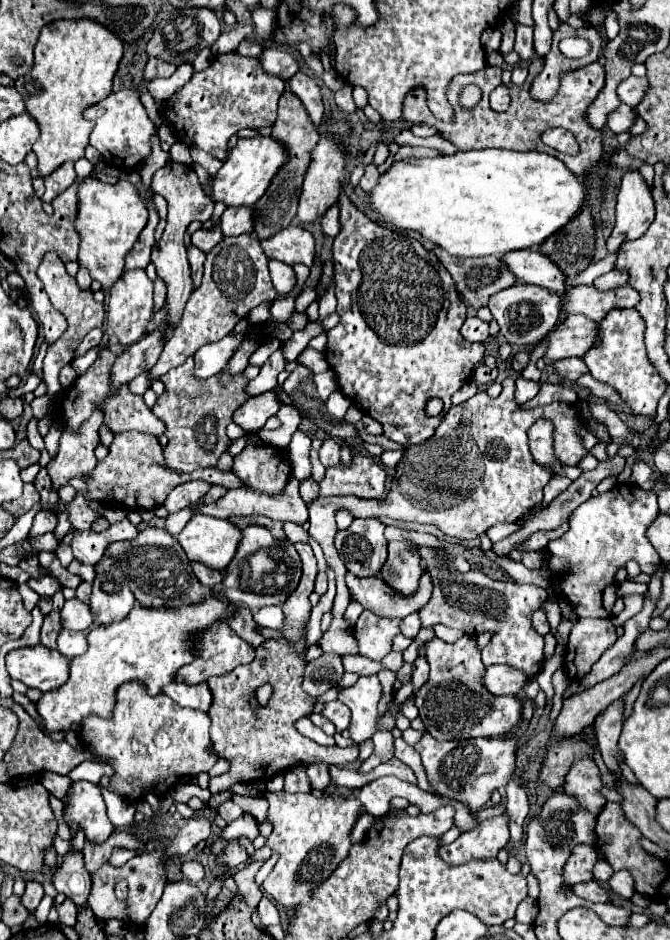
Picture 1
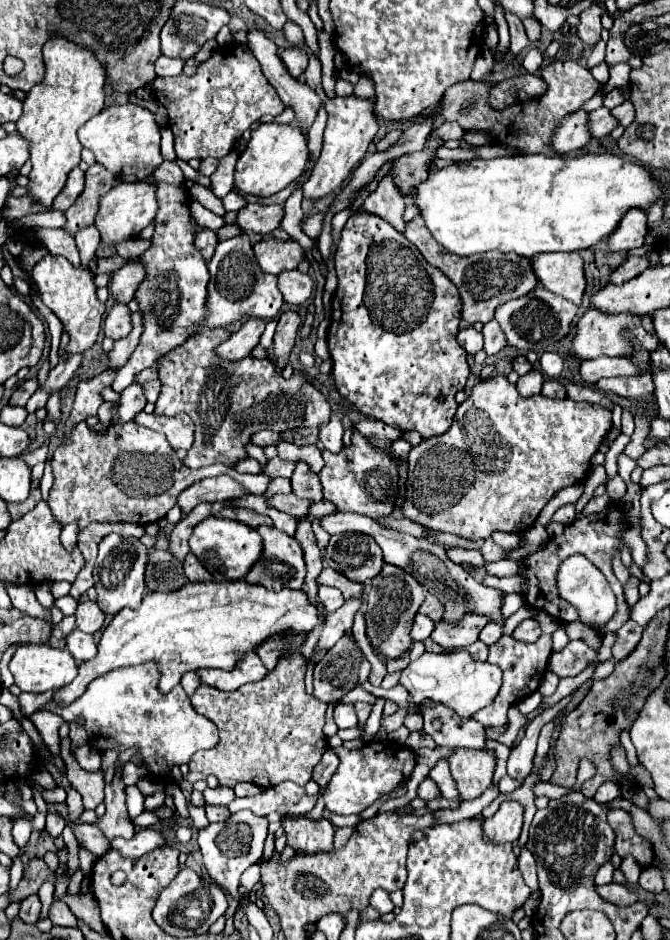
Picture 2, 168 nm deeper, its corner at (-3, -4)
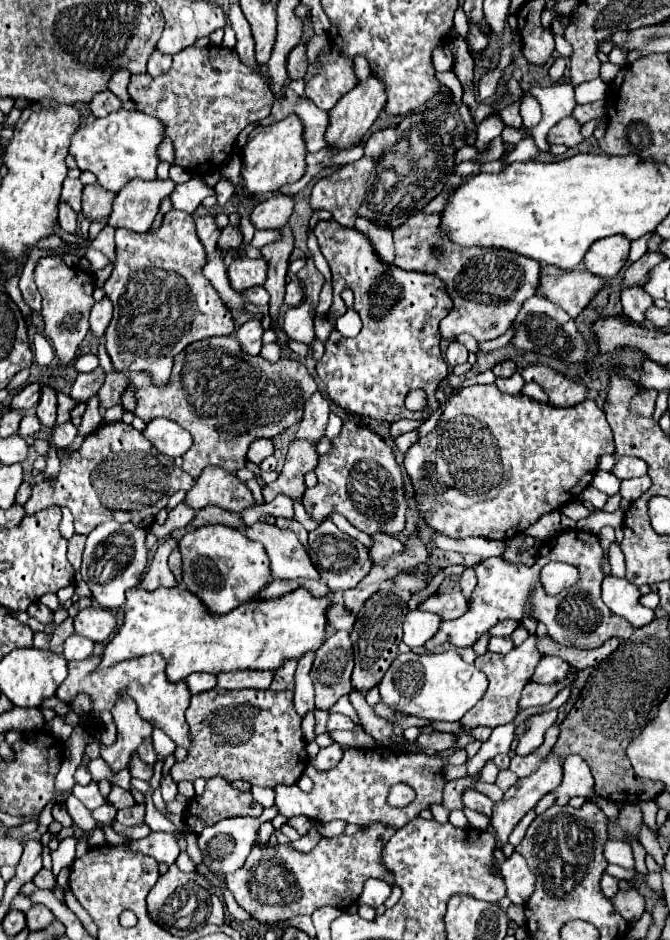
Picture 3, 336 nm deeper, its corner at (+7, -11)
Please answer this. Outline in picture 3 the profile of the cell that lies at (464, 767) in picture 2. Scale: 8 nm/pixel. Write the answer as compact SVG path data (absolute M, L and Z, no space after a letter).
M466 790L466 792L462 794L462 800L464 800L464 806L466 806L466 808L470 808L470 810L474 810L474 812L482 812L482 814L486 814L486 816L492 816L494 802L492 802L488 796L484 796L484 794L476 792L476 790Z

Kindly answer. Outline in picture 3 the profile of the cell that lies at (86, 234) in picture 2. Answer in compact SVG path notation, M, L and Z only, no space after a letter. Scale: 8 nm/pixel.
M60 200L58 204L58 210L60 210L60 226L64 232L72 234L72 232L78 232L78 216L76 212L70 208L70 204L66 204L64 200Z

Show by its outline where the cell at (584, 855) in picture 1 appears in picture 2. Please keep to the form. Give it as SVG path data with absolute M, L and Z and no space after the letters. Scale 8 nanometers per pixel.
M606 861L606 863L596 871L594 883L596 883L596 885L606 885L606 883L610 883L610 881L612 881L612 873L614 873L614 867L612 867L610 861Z

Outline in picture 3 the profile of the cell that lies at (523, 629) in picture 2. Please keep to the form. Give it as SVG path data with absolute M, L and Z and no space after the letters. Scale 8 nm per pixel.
M494 636L494 638L490 638L488 640L488 652L496 652L496 654L506 654L506 652L510 652L514 648L514 644L512 644L512 640L506 636L506 638L502 638L502 636Z

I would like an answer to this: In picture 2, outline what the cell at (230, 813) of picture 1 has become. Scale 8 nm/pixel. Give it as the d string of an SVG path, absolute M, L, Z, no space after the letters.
M206 805L206 817L210 821L226 821L226 817L230 817L230 809L228 807L222 807L222 805Z

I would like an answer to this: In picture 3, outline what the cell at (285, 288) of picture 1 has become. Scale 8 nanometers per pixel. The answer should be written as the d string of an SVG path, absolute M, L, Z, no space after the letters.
M294 280L294 282L286 284L286 298L284 298L284 302L288 306L298 306L302 300L304 300L304 290L302 290L300 282Z

